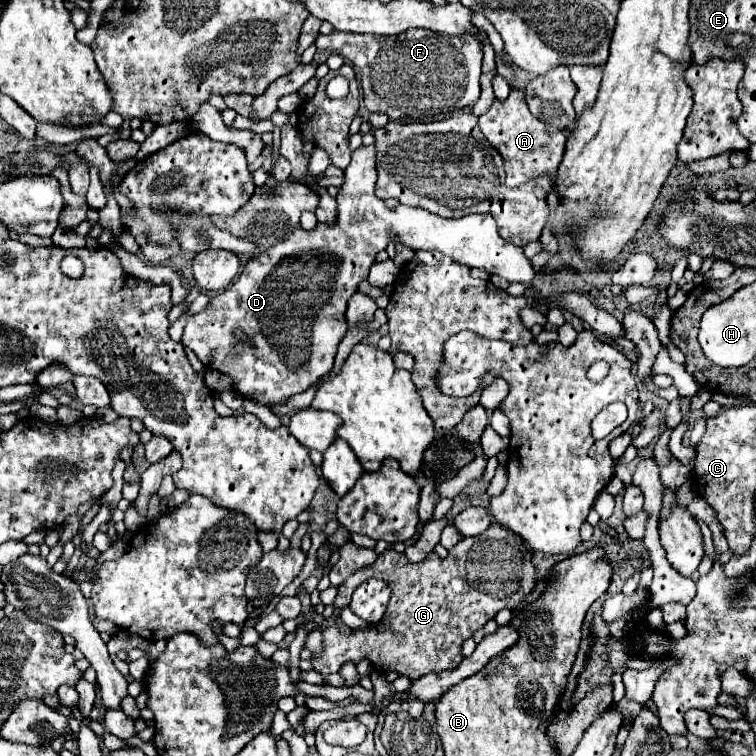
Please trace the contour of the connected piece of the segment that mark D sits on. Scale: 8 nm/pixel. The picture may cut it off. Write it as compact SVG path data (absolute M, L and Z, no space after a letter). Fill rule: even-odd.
M374 145L358 147L352 153L350 165L344 169L344 183L338 187L336 223L332 225L318 223L312 231L304 231L298 227L282 243L254 255L240 273L240 277L226 291L212 295L210 303L200 313L188 319L182 335L184 347L192 349L196 357L210 369L216 369L218 373L232 377L234 381L232 387L240 397L252 399L260 405L284 403L292 395L312 387L322 375L330 373L338 351L338 343L344 339L348 331L346 303L358 291L358 285L368 279L368 271L376 259L376 253L384 251L388 243L400 241L414 251L440 251L442 255L448 255L470 269L478 267L484 269L486 273L494 273L508 281L530 283L532 279L544 275L544 271L534 271L532 263L524 257L524 251L520 247L506 243L498 235L496 221L488 213L464 215L460 219L444 219L418 207L388 209L384 201L380 201L374 193L376 185L374 165L376 165ZM232 329L246 331L254 339L254 347L238 347L236 353L236 347L232 347Z

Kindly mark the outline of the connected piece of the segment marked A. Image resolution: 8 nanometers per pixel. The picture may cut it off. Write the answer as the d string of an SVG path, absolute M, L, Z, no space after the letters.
M510 91L506 101L494 101L494 105L478 117L478 126L484 137L494 145L504 160L506 183L510 187L518 187L520 183L530 181L530 177L538 177L538 173L550 173L556 179L558 165L562 161L566 135L560 129L546 131L542 121L538 121L528 109L524 101L524 91Z

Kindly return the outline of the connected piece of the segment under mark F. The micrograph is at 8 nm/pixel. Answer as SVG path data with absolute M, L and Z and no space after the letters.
M334 29L330 35L318 35L314 45L342 55L358 67L366 109L386 113L390 121L432 119L474 105L480 97L482 49L470 33L446 39L444 33L430 29L410 29L394 37Z

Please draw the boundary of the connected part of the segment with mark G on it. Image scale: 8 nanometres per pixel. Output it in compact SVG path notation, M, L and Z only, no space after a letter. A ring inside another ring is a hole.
M496 521L482 535L464 537L448 551L446 559L440 559L432 551L424 561L412 563L404 553L388 549L370 567L356 571L338 587L334 615L320 625L324 649L318 657L312 657L312 669L320 675L330 675L338 673L348 661L358 665L366 659L376 671L396 671L410 681L418 681L428 673L454 669L462 661L460 647L464 639L494 619L500 609L508 607L516 611L534 591L536 581L538 575L530 549L520 535ZM372 577L386 581L392 589L392 599L382 617L384 629L380 631L378 625L370 625L368 629L352 629L350 635L344 635L336 625L336 617L348 607L356 585Z

